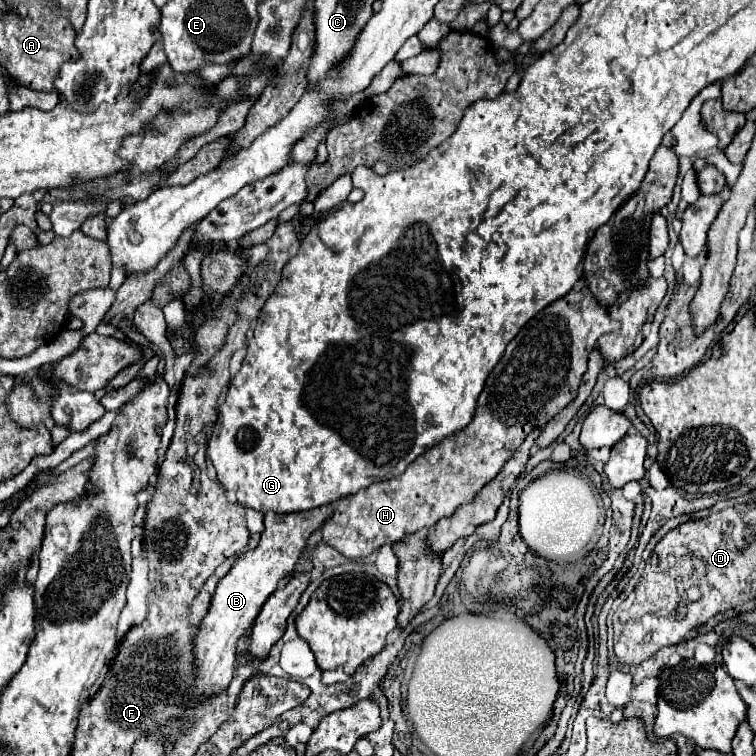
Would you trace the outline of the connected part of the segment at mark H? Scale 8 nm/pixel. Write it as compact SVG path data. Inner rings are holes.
M587 288L571 290L567 296L543 308L543 312L529 320L527 326L507 344L503 358L487 378L489 390L485 384L477 402L477 414L471 420L471 424L455 432L453 436L445 438L435 448L429 448L423 454L427 464L411 464L401 476L371 484L369 488L363 488L337 501L335 512L321 526L321 540L337 548L347 558L365 558L371 552L379 550L383 544L393 544L409 532L433 528L441 518L451 516L457 506L471 502L473 496L499 474L503 464L523 444L531 428L545 426L577 396L577 388L587 370L589 352L597 344L599 336L615 328L617 326L613 326L607 308L599 308L599 304L595 304L595 298L591 296L591 292L587 292Z

